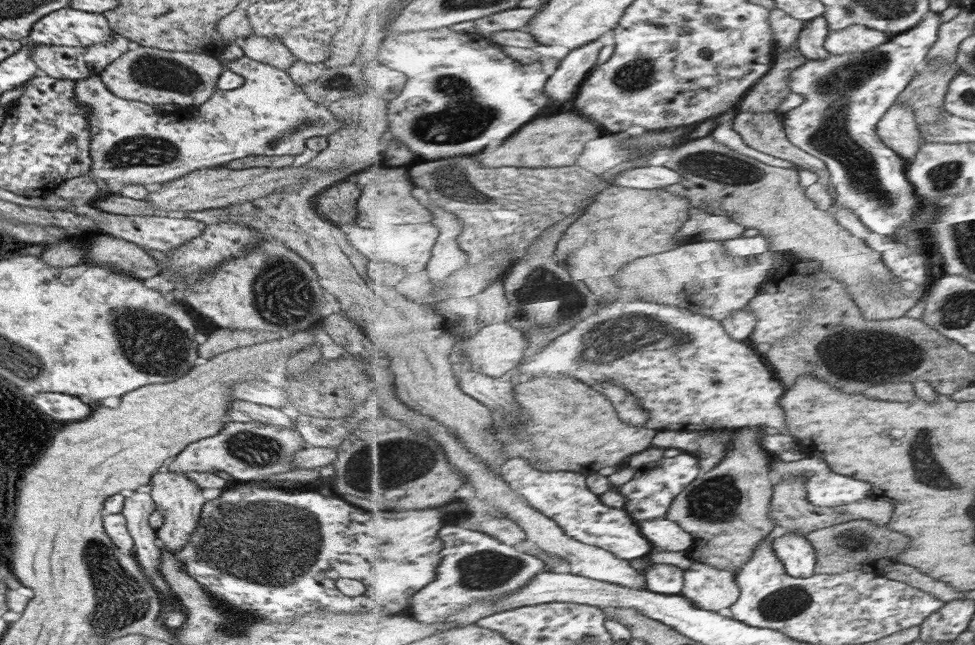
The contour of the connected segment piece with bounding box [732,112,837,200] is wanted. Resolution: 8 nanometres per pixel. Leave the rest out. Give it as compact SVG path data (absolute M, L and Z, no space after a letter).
M737 112L734 117L732 125L734 129L741 134L743 140L747 146L774 156L775 158L781 158L788 160L798 168L810 170L819 176L819 181L828 185L829 192L834 196L837 194L836 188L830 183L831 173L824 160L805 152L802 148L795 146L789 139L785 129L784 115L777 112L775 114L762 113L762 112Z

